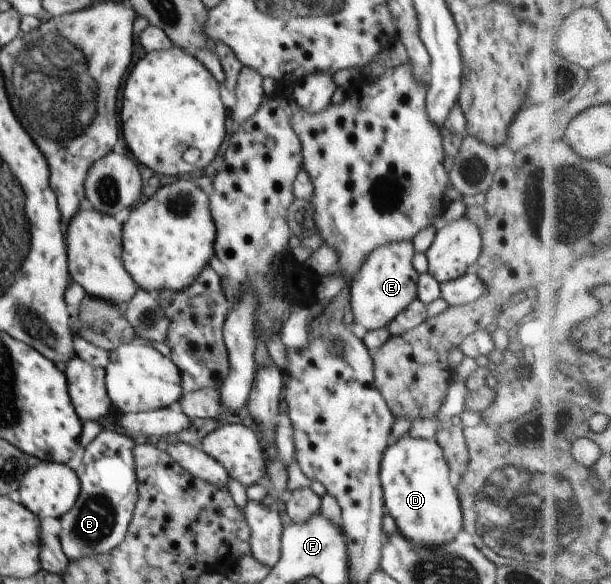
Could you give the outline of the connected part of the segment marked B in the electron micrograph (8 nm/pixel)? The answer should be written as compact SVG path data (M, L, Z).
M106 428L80 455L81 463L75 470L81 485L80 494L72 510L59 518L58 539L68 563L90 555L110 553L124 542L138 501L134 447L131 436L121 430L116 433Z

